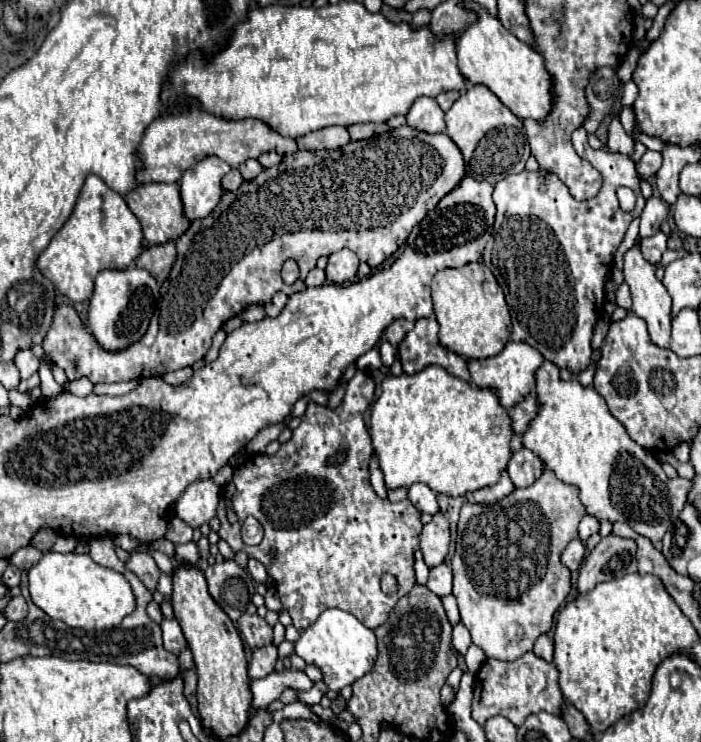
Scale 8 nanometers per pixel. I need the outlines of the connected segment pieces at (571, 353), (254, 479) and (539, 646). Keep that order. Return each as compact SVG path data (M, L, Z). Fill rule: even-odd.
M578 127L574 131L574 145L576 145L576 153L582 159L590 161L602 173L604 183L600 193L590 201L576 201L568 193L568 187L562 185L562 181L556 175L550 173L544 177L540 171L522 171L516 173L514 177L506 177L498 181L494 187L494 203L498 211L496 211L492 239L484 249L484 263L498 281L500 281L500 265L504 265L506 271L504 291L506 291L506 301L510 295L508 307L512 315L510 339L532 345L544 355L544 359L556 363L560 369L568 369L578 375L590 365L592 359L592 347L590 347L592 327L596 325L600 313L604 311L604 303L606 303L604 283L608 271L612 269L614 253L622 243L630 221L642 213L646 199L640 193L636 165L630 157L622 153L612 153L606 147L592 149L588 145L584 127ZM622 185L632 187L632 191L636 193L636 207L630 213L624 213L618 205L616 189Z
M356 371L346 385L342 405L336 409L330 409L328 405L314 405L314 401L310 401L300 425L292 433L292 439L282 443L274 455L250 455L242 465L238 465L232 475L232 485L236 489L234 497L230 501L220 499L218 503L216 517L220 519L220 539L224 539L232 551L244 551L248 557L258 559L266 567L268 575L274 579L284 609L290 613L294 627L300 631L310 627L320 613L330 607L348 611L366 627L376 629L386 621L398 599L410 593L410 589L416 585L414 549L418 549L418 535L422 531L420 511L408 499L400 503L380 499L370 485L368 465L372 457L372 443L364 423L364 411L372 403L374 387L376 385L370 375ZM284 481L292 483L288 491L270 491ZM318 481L324 481L324 489L330 493L318 493ZM226 507L234 509L238 523L228 523ZM248 515L254 515L264 527L264 539L256 547L244 545L240 537L240 525ZM384 573L392 573L398 579L398 591L394 595L386 595L380 589L380 579Z
M540 635L538 639L536 639L536 643L534 643L534 653L538 655L538 657L542 657L544 661L548 661L548 663L552 663L552 657L554 657L554 645L552 645L552 637L550 635Z

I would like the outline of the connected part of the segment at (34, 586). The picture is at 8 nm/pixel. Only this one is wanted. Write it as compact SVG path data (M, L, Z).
M48 551L28 573L32 601L52 619L60 619L70 627L112 629L136 609L136 597L124 575L102 567L90 555Z

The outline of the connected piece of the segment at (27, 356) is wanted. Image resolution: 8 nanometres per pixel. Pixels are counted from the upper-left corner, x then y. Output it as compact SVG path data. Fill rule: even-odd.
M28 349L18 351L14 363L16 363L16 367L18 367L22 379L28 379L28 377L30 377L32 373L36 373L38 367L40 367L40 361L38 361L38 359L32 355L32 351L28 351Z

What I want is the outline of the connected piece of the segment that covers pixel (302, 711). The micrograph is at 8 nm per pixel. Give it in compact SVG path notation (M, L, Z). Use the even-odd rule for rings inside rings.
M295 701L292 703L292 719L319 719L307 705Z

